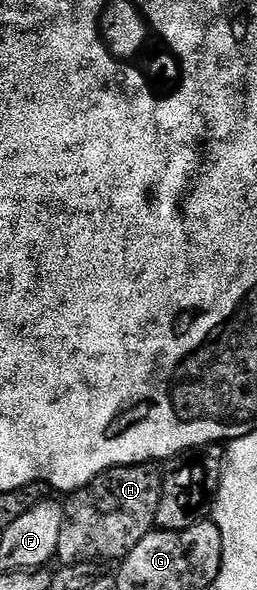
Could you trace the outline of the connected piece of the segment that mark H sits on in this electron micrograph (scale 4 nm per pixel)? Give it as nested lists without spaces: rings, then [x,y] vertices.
[[[141,464],[138,466],[115,466],[106,472],[102,472],[98,476],[94,476],[94,480],[90,480],[90,484],[86,484],[80,490],[73,490],[67,495],[68,502],[65,501],[63,503],[64,515],[62,516],[62,533],[58,535],[58,548],[56,549],[56,558],[58,559],[60,566],[77,566],[83,562],[100,562],[101,560],[105,560],[104,558],[116,558],[115,560],[122,560],[125,556],[127,556],[127,554],[129,554],[130,551],[134,549],[134,547],[138,544],[138,540],[142,540],[148,534],[152,533],[154,527],[156,526],[156,513],[158,512],[158,504],[160,503],[160,497],[162,496],[162,474],[159,469],[156,471],[154,467],[155,465],[152,464]]]

